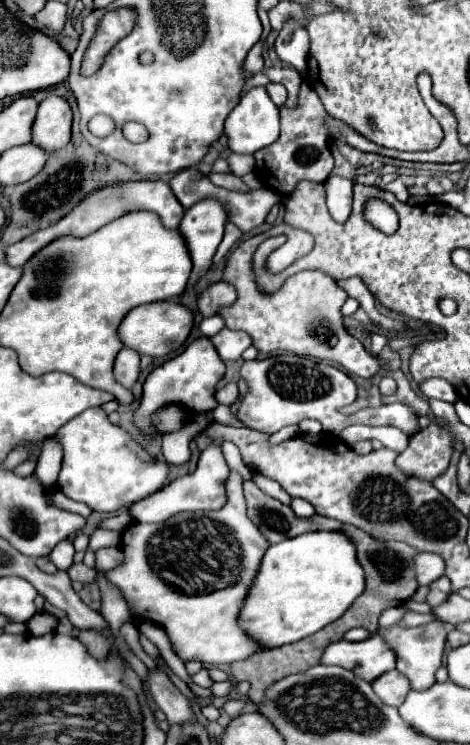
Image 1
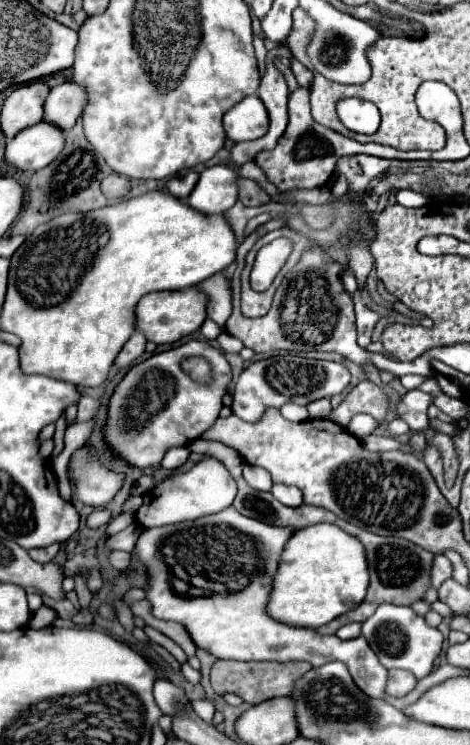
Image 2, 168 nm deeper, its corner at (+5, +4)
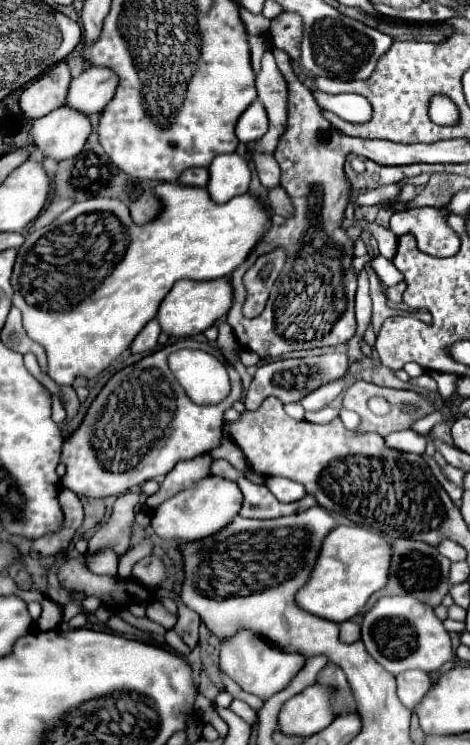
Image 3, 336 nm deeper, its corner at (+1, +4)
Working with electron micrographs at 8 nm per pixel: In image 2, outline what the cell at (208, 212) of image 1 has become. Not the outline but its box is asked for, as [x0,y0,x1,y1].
[187,165,237,215]

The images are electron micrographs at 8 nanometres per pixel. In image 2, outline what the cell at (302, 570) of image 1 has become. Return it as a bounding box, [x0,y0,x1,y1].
[267,523,369,629]

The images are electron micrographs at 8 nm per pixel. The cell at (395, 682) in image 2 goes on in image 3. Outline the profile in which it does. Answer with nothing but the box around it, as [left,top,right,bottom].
[395,669,431,709]

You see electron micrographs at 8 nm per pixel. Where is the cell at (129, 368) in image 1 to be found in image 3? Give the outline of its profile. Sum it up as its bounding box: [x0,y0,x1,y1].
[129,319,161,353]

